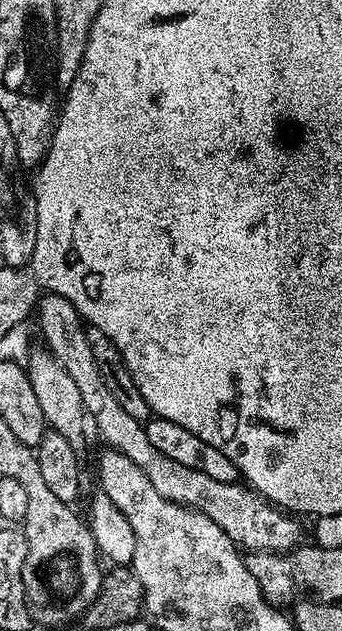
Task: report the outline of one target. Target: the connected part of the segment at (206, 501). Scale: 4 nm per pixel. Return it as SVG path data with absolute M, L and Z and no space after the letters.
M97 383L97 387L80 389L81 403L90 424L104 437L106 444L112 449L121 451L128 459L133 459L141 471L149 478L149 483L160 495L165 495L178 505L186 505L188 509L196 509L199 513L209 515L229 539L247 551L262 551L265 553L287 553L290 549L298 549L301 544L299 525L290 512L277 505L272 505L266 497L255 492L246 483L221 483L202 471L193 471L193 467L184 467L174 459L168 459L162 451L157 451L153 443L149 443L149 435L143 430L144 422L133 419L117 403L117 398L105 383Z

